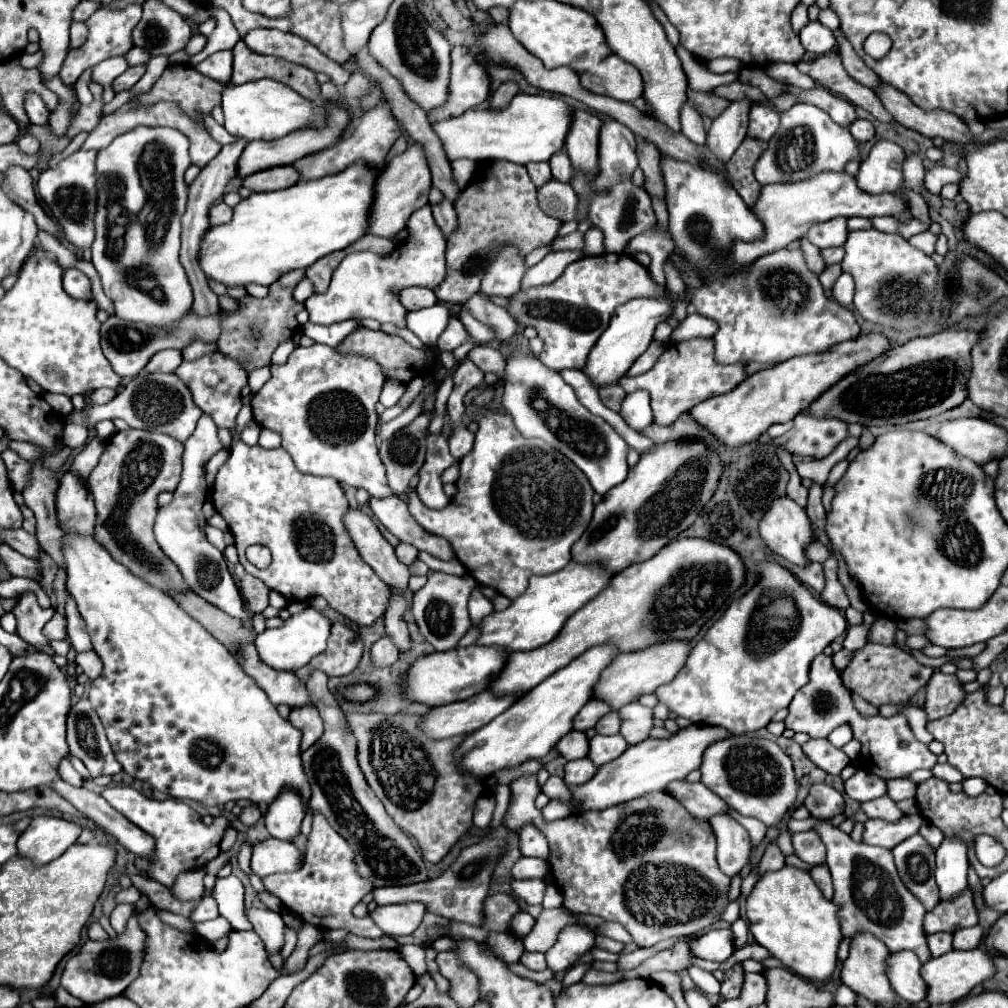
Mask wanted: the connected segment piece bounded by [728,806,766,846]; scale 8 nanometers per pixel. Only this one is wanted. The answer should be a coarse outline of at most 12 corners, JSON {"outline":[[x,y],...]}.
{"outline":[[734,808],[728,812],[748,830],[752,844],[758,846],[766,834],[766,824],[758,818],[744,818]]}

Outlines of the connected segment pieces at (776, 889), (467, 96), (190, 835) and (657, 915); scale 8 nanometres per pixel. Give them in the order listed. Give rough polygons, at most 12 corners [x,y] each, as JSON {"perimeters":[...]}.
{"perimeters":[[[810,872],[762,874],[750,932],[786,968],[828,980],[838,906]],[[464,46],[452,48],[450,92],[428,120],[460,116],[488,98],[490,80]],[[128,786],[102,796],[156,840],[160,884],[220,854],[224,816],[212,826],[188,804],[152,800]],[[536,776],[510,830],[550,844],[564,906],[638,946],[692,936],[728,906],[716,836],[650,792],[544,822]]]}

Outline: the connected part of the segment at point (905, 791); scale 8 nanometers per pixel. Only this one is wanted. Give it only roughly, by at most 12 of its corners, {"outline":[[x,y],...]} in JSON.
{"outline":[[888,780],[892,800],[914,798],[916,784],[906,780]]}

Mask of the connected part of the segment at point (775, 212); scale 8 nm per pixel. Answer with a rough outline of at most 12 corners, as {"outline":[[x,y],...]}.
{"outline":[[826,172],[760,190],[762,240],[736,240],[732,268],[786,248],[838,216],[894,216],[894,194],[864,196]]}

